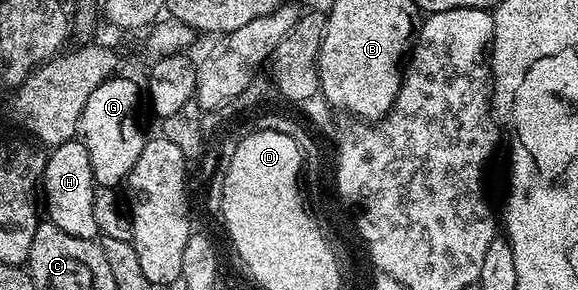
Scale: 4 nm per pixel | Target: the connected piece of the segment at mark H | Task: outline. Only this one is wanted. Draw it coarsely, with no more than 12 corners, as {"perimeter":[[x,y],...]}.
{"perimeter":[[82,140],[49,150],[40,193],[64,235],[99,236]]}

